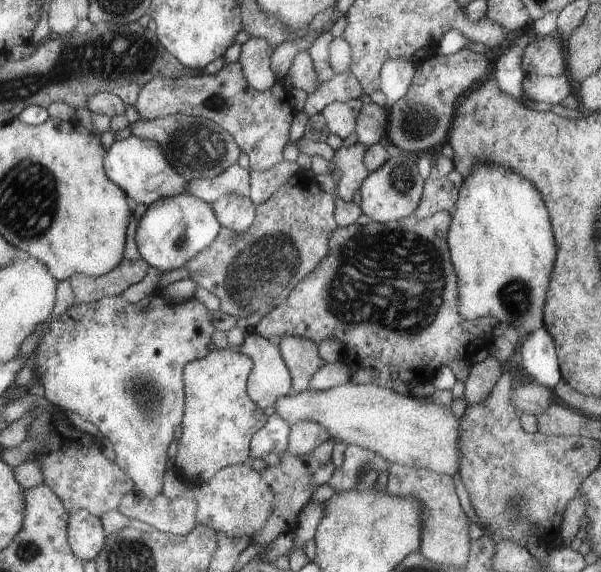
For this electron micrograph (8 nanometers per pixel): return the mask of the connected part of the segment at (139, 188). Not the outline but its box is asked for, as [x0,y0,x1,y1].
[103,136,189,206]

